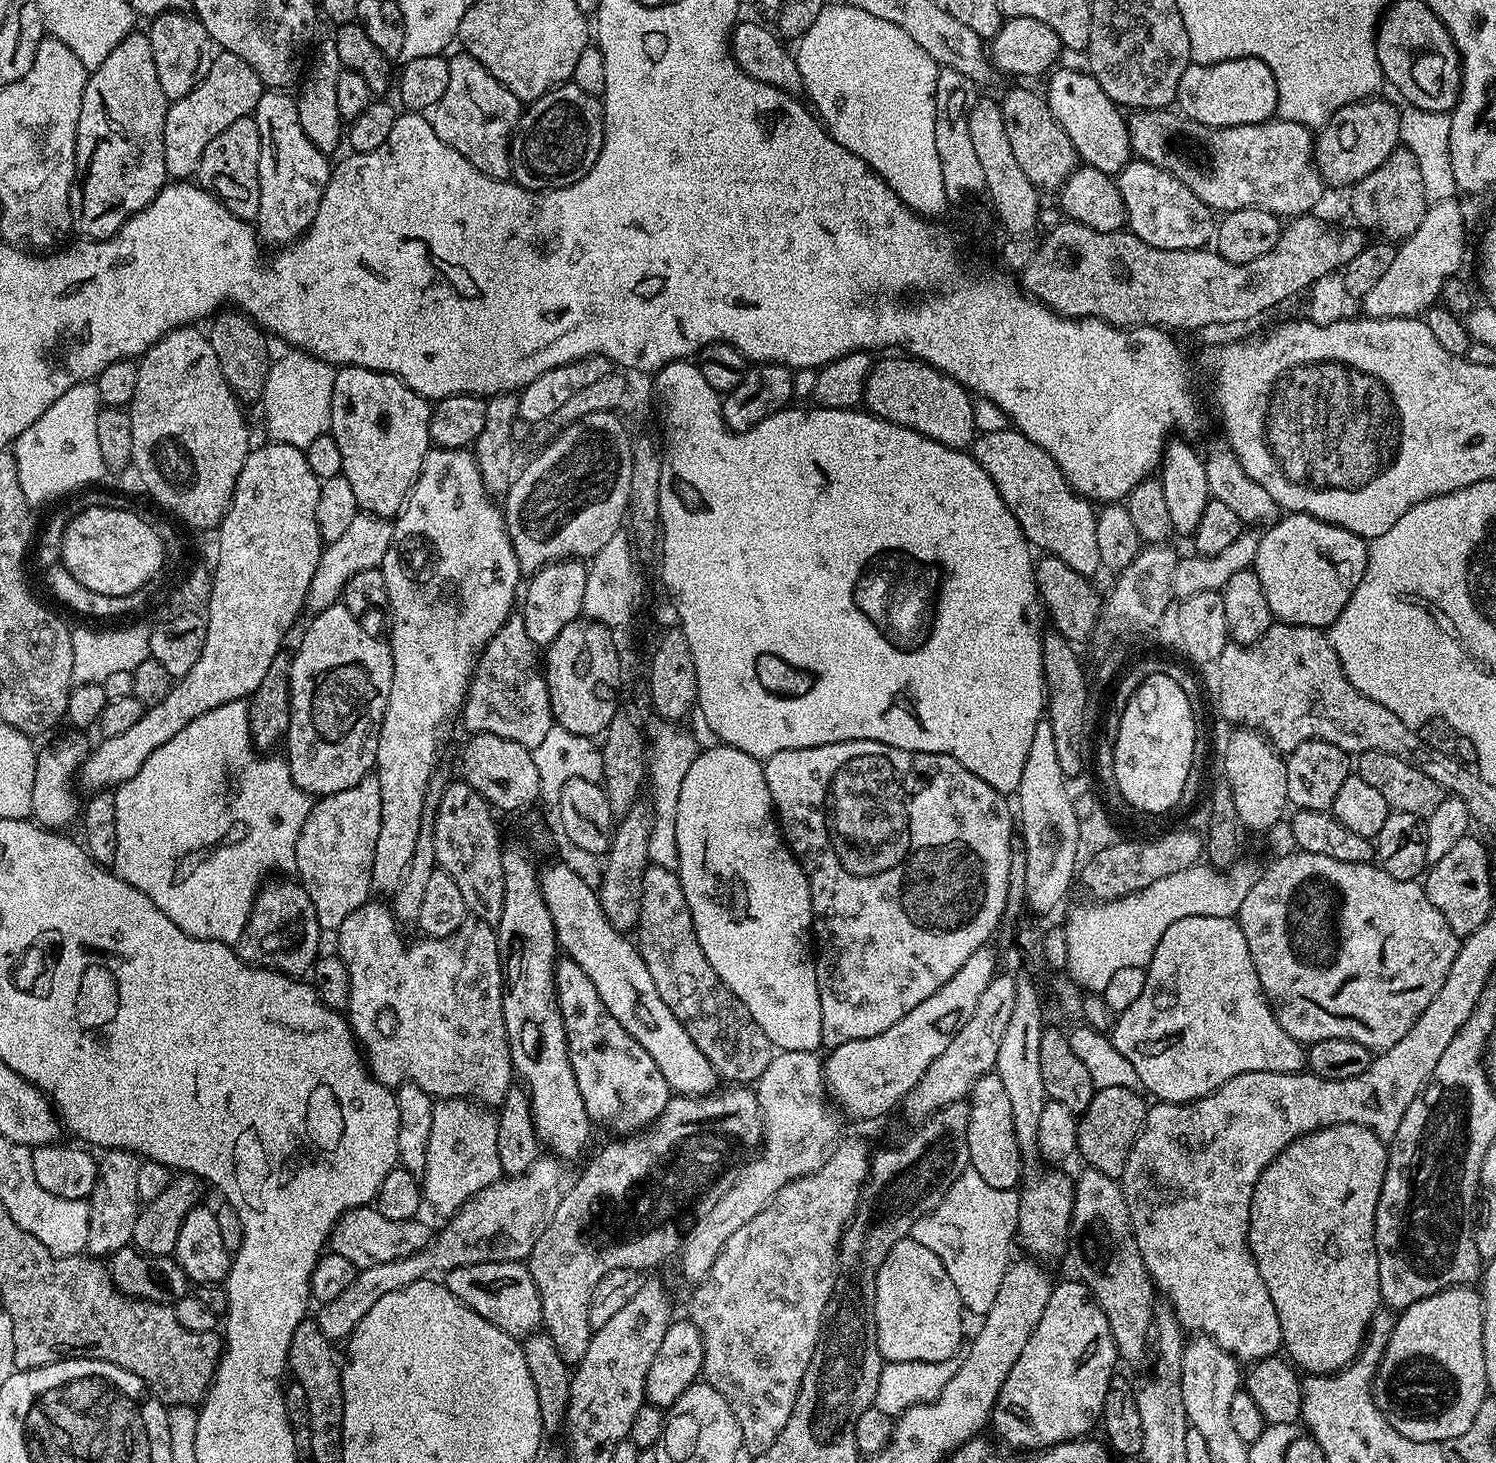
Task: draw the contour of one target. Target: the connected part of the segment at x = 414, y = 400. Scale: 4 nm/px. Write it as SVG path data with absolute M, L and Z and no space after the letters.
M344 366L334 378L332 426L330 435L338 442L342 454L342 474L354 490L357 509L370 516L392 518L404 507L422 470L422 462L430 450L429 401L406 386L399 376L375 372L369 368Z

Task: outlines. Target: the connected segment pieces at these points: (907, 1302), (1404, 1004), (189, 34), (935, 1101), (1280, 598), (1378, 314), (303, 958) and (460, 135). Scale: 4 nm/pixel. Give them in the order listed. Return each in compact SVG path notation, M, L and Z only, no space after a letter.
M911 1238L897 1242L886 1254L876 1283L876 1337L885 1361L932 1363L957 1355L966 1340L964 1317L958 1289L938 1255Z
M1299 850L1277 856L1271 861L1265 872L1257 875L1250 886L1250 894L1240 907L1238 923L1242 934L1246 934L1246 946L1250 946L1250 958L1254 958L1254 970L1258 970L1258 978L1262 982L1264 996L1272 1007L1272 1013L1278 1018L1282 1030L1290 1034L1290 1038L1307 1046L1314 1042L1322 1042L1322 1038L1350 1038L1354 1042L1362 1042L1373 1054L1385 1052L1394 1042L1406 1038L1410 1026L1418 1022L1422 1010L1434 1002L1434 994L1442 990L1442 982L1446 982L1446 974L1450 974L1450 966L1454 966L1454 958L1458 954L1461 941L1450 930L1446 918L1426 898L1423 883L1414 880L1390 878L1375 863L1355 864L1354 862L1338 862L1338 858L1326 858L1326 854L1310 854Z
M184 10L163 12L151 17L149 24L152 25L146 28L146 35L154 58L154 70L158 70L158 82L162 85L162 94L166 94L169 101L186 98L186 94L190 94L190 90L194 90L194 86L198 86L198 82L202 82L202 78L206 78L206 73L210 71L214 55L214 45L210 34L206 26L202 26L202 22L196 19L195 15Z
M997 974L992 977L986 990L982 990L982 998L978 998L978 1006L974 1009L974 1014L970 1014L966 1026L962 1026L958 1034L954 1034L950 1046L946 1046L946 1051L938 1054L934 1062L930 1062L926 1074L922 1074L914 1090L910 1090L910 1094L904 1097L902 1109L912 1122L923 1122L932 1113L951 1104L961 1103L971 1093L974 1082L995 1069L1002 1037L1010 1022L1010 1014L1014 1011L1015 989L1015 975Z
M1289 512L1281 515L1276 524L1269 524L1260 532L1258 554L1254 554L1251 569L1258 574L1262 594L1266 594L1266 606L1270 606L1273 617L1279 623L1328 630L1338 614L1342 614L1346 602L1350 602L1358 582L1362 582L1362 574L1366 574L1367 565L1368 544L1364 537L1310 514Z
M1459 199L1437 200L1426 210L1426 218L1414 234L1405 239L1394 254L1394 262L1386 275L1362 297L1362 312L1369 320L1420 318L1437 303L1442 286L1457 275L1464 264L1464 247L1468 244L1468 224L1464 221L1464 208Z
M276 879L280 880L273 884L265 883L256 893L248 924L234 945L234 951L247 964L255 964L257 968L271 968L274 972L300 978L311 973L312 965L316 963L317 956L321 955L322 929L318 914L314 914L314 902L310 902L310 894L306 894L303 884L295 879Z
M467 54L459 55L448 60L450 83L446 85L446 94L430 110L432 129L446 146L458 150L479 172L495 180L508 180L512 175L510 141L520 122L522 101L510 94L482 62Z

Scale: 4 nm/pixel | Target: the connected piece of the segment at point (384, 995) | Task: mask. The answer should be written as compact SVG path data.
M369 902L362 905L358 910L354 910L354 914L346 914L346 922L342 922L342 926L335 933L337 948L335 948L335 951L350 974L350 1002L346 1009L348 1023L352 1025L352 1035L362 1049L362 1055L368 1071L372 1074L372 1079L393 1090L399 1088L402 1084L411 1082L422 1086L422 1090L426 1090L428 1095L433 1098L445 1100L467 1098L484 1106L503 1104L508 1089L513 1087L514 1073L512 1071L512 1059L510 1058L510 1046L506 1038L506 1022L502 1018L504 970L500 966L500 951L498 950L493 925L484 920L469 918L454 934L437 940L420 938L417 944L412 944L409 948L404 945L400 931L402 931L402 928L397 921L396 914L387 903L375 904L375 902Z

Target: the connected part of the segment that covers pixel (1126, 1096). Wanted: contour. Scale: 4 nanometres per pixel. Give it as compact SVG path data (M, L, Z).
M1110 1086L1099 1089L1084 1112L1079 1113L1076 1125L1076 1152L1087 1167L1107 1176L1119 1177L1124 1173L1126 1158L1144 1125L1149 1105L1139 1091Z

